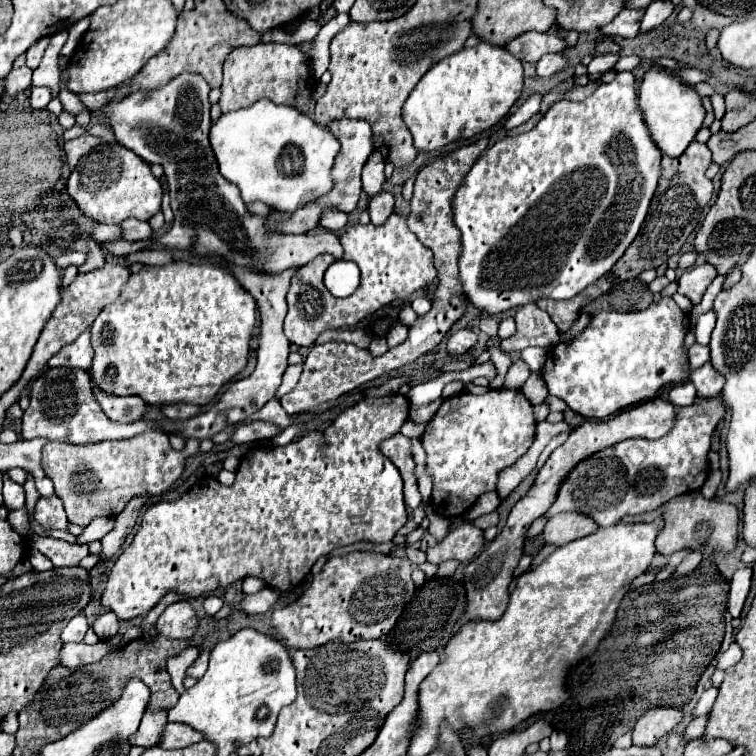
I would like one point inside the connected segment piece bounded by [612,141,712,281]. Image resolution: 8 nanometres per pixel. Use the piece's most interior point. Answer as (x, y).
(683, 190)

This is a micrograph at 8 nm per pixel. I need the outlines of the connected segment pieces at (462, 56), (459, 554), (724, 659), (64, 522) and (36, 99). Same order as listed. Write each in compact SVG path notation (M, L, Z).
M480 41L472 49L462 49L440 63L436 63L414 87L410 97L404 103L402 117L406 127L410 129L414 137L414 147L418 151L434 151L442 149L444 145L460 139L460 137L472 137L478 135L480 131L492 127L498 123L510 107L516 103L516 99L522 93L522 61L508 53L504 47L496 47L488 41Z
M464 521L454 531L450 531L438 545L430 547L426 555L428 555L428 561L436 565L448 559L468 563L482 549L482 545L484 545L482 529L476 527L472 521Z
M732 643L730 647L728 647L728 651L724 651L720 657L718 657L718 669L726 669L726 667L730 667L730 665L734 665L734 663L738 663L740 661L740 657L742 657L742 649L736 645L736 643Z
M58 497L54 499L38 499L36 503L36 515L34 519L44 527L44 529L62 529L66 531L68 529L68 519L66 519L66 513L64 513L64 507L62 507L62 501Z
M32 87L30 89L30 105L34 109L44 109L52 99L52 91L48 87Z

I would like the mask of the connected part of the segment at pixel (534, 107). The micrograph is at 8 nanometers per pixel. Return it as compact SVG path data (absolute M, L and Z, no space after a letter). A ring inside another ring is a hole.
M532 93L508 119L506 119L506 123L504 123L504 127L510 131L510 129L514 129L514 127L518 127L518 125L522 125L522 123L526 123L534 113L538 113L540 111L540 93Z

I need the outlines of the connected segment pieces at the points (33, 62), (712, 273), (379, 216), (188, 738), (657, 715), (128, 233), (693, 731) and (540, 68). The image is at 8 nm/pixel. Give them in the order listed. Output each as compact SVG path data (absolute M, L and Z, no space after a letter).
M42 37L42 39L38 39L38 43L30 45L30 49L26 51L26 57L28 57L26 65L28 65L30 69L36 69L36 67L38 67L38 63L40 63L40 59L42 59L48 43L50 43L50 37Z
M702 263L702 265L694 265L688 271L682 273L682 277L678 279L678 293L686 295L694 305L700 303L704 291L708 289L708 285L714 281L716 277L716 269L710 263Z
M380 191L378 195L374 195L374 197L370 199L368 213L370 213L370 219L372 219L374 225L384 223L392 211L394 211L394 195L392 195L392 193Z
M166 723L158 745L164 749L176 749L176 747L188 747L196 741L202 741L202 735L198 735L198 731L194 731L190 725Z
M654 707L648 709L632 729L632 743L640 747L654 745L660 737L670 733L676 723L682 719L682 713L674 707Z
M126 219L126 223L122 223L122 231L126 241L144 241L154 235L154 229L148 225L148 221L138 219Z
M700 717L700 719L694 719L694 721L690 721L688 725L686 725L686 729L684 729L684 733L682 733L682 737L684 739L700 739L702 737L702 727L706 725L706 717Z
M548 53L536 63L536 73L538 73L538 77L550 77L556 71L560 71L564 65L566 65L566 61L564 61L562 53Z

